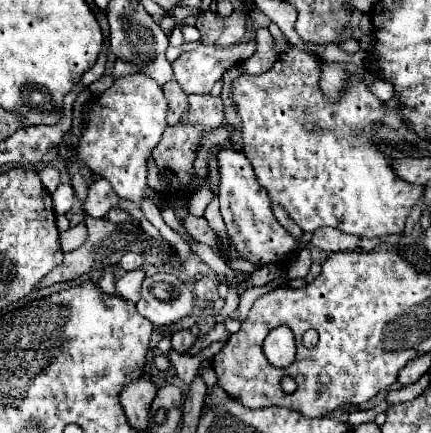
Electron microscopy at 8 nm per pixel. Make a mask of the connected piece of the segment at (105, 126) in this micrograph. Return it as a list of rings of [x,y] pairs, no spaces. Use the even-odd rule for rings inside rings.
[[[145,74],[121,76],[119,80],[115,80],[115,84],[109,90],[99,94],[99,102],[93,100],[89,108],[91,108],[89,126],[87,126],[89,134],[81,136],[77,144],[77,150],[75,150],[77,164],[87,166],[93,174],[111,182],[119,198],[139,204],[145,218],[175,248],[177,256],[183,262],[187,262],[191,256],[189,244],[163,222],[161,210],[149,198],[145,198],[147,196],[147,160],[151,158],[153,146],[159,142],[163,130],[167,128],[169,104],[163,94],[163,88]]]

